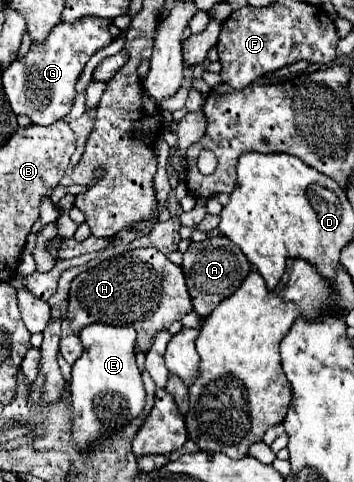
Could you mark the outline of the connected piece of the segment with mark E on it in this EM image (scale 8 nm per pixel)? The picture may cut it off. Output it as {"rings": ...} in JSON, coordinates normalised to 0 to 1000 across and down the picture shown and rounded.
{"rings":[[[254,672],[226,689],[237,714],[232,739],[203,759],[198,830],[203,830],[203,917],[232,950],[260,929],[311,909],[328,892],[345,892],[362,876],[390,867],[412,838],[412,813],[401,780],[384,763],[379,705],[384,685],[373,676],[299,676]]]}

